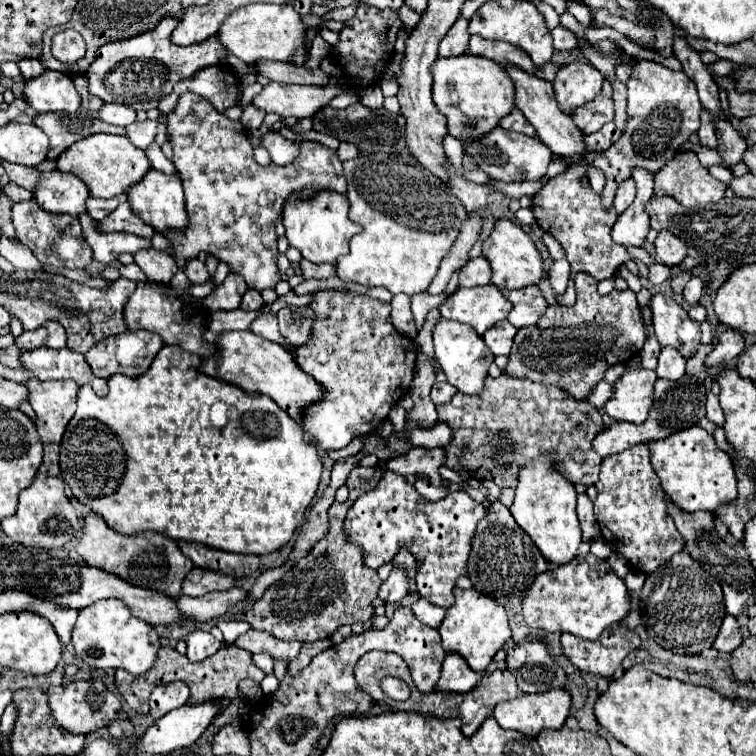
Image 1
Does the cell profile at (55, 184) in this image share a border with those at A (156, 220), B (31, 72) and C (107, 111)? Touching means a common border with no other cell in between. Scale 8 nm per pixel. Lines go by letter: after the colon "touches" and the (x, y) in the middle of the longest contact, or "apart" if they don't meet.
A: apart
B: apart
C: apart

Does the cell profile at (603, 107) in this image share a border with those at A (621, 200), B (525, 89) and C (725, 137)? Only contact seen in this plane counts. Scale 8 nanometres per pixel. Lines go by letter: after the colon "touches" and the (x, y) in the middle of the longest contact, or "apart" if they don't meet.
A: apart
B: touches (575, 124)
C: apart

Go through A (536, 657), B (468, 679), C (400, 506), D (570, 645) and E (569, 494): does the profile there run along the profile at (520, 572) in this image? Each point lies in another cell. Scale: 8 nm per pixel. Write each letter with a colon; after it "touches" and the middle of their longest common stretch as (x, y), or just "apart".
A: apart
B: apart
C: touches (471, 540)
D: apart
E: touches (529, 537)

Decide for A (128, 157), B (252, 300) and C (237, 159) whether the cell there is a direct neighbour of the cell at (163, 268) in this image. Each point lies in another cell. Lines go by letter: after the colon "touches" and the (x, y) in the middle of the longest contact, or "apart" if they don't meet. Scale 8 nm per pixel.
A: apart
B: apart
C: touches (176, 261)

